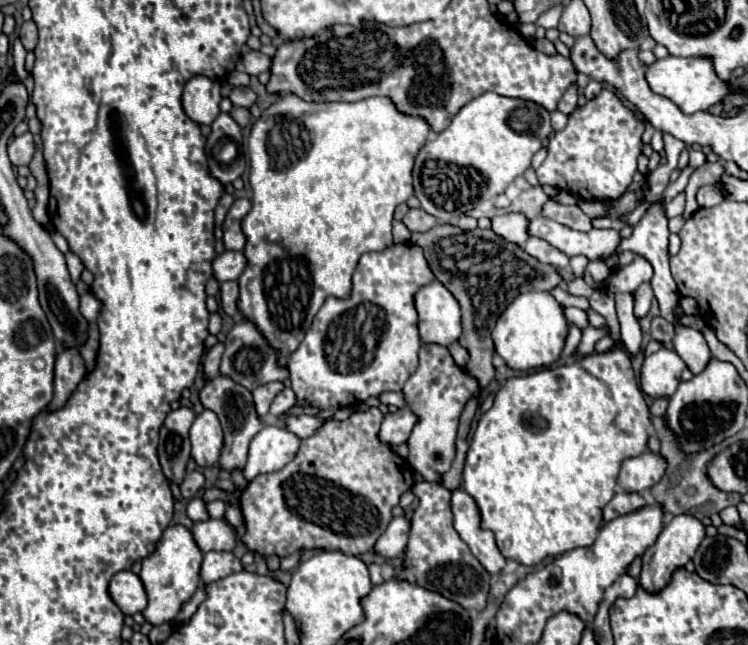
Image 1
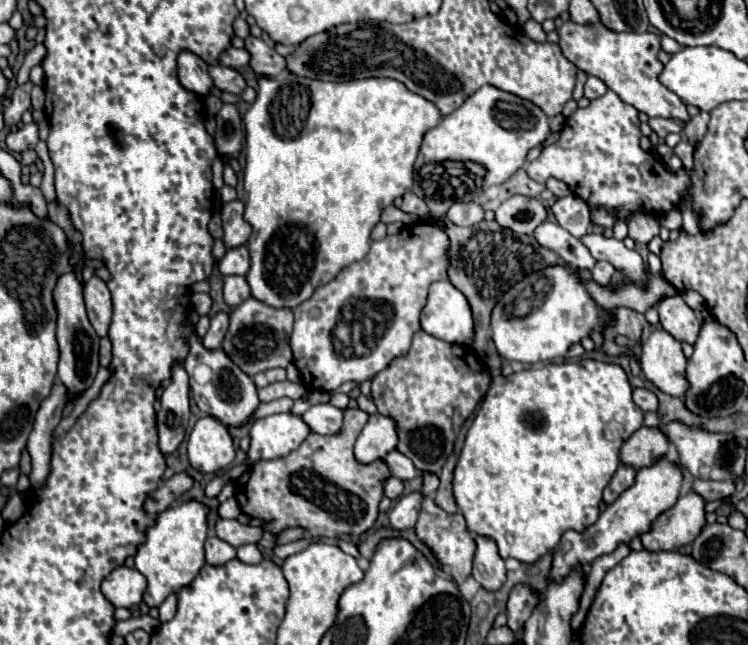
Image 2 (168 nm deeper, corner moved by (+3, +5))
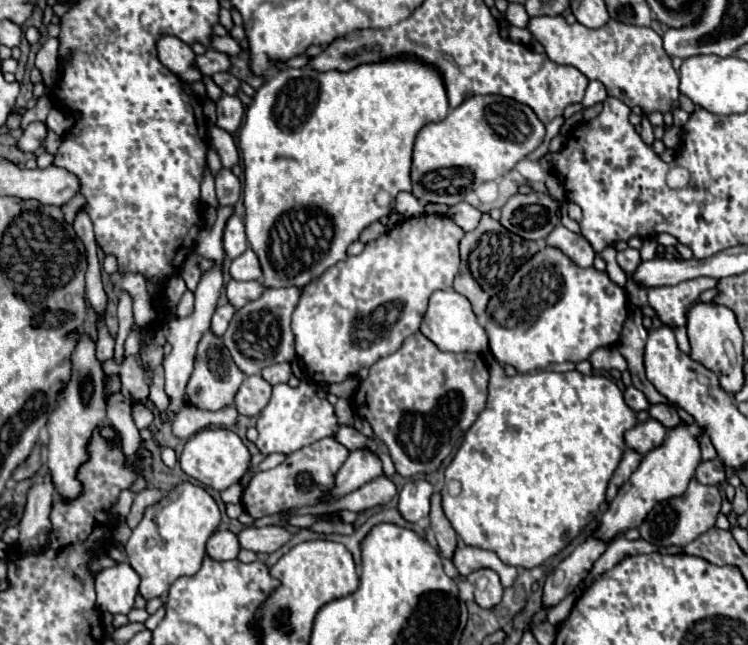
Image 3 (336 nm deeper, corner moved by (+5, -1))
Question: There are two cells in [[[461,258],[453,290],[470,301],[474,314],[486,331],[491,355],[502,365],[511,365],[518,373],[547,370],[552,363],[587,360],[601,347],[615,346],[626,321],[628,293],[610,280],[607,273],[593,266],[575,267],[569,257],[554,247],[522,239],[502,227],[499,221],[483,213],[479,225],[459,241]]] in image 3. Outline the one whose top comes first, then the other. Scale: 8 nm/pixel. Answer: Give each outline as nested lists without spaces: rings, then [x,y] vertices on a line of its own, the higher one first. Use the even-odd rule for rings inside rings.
[[[483,213],[479,225],[462,236],[459,241],[461,258],[459,271],[453,281],[453,290],[464,295],[470,301],[474,314],[484,317],[486,307],[498,291],[504,289],[523,263],[538,254],[540,243],[522,239],[502,227],[499,221]]]
[[[540,245],[538,254],[516,270],[503,290],[490,299],[480,324],[486,331],[491,355],[502,365],[511,365],[518,373],[547,370],[552,363],[587,360],[601,347],[615,346],[629,310],[628,293],[610,280],[607,273],[593,266],[575,267],[569,257],[554,247]]]

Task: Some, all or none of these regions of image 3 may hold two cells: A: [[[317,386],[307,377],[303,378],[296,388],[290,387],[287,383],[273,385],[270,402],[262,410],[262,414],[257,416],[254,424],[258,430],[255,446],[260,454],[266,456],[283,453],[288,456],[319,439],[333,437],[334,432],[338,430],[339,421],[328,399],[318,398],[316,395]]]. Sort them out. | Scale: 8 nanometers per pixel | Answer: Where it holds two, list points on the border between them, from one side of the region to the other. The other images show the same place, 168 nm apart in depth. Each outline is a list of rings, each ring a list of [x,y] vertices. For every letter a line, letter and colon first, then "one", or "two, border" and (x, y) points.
A: one

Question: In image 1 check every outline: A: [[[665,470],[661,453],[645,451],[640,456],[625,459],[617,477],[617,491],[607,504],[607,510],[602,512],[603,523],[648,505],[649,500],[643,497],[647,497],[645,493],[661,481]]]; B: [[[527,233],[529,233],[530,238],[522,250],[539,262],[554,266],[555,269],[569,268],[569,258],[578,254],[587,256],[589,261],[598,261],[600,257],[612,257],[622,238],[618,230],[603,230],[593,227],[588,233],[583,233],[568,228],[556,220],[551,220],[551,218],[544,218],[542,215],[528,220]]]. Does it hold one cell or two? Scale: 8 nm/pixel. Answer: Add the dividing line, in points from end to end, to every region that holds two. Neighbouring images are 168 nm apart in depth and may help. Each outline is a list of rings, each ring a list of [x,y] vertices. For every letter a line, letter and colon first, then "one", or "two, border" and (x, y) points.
A: two, border (617, 490), (641, 492), (644, 494)
B: two, border (530, 237), (534, 236), (544, 239), (569, 257)

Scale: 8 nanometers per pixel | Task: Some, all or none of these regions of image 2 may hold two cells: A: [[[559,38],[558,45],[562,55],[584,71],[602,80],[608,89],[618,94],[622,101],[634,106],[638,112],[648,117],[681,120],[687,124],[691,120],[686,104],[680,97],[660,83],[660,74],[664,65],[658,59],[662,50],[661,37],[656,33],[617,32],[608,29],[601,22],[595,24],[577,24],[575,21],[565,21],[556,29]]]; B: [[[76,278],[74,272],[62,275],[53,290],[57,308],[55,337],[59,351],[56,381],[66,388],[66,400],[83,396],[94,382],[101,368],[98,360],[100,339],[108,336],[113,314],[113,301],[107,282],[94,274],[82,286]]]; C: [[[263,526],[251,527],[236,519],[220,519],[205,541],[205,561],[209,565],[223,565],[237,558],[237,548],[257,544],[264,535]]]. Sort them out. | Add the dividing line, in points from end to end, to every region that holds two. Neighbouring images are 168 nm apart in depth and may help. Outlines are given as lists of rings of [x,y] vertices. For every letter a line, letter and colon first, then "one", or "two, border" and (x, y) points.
A: one
B: two, border (83, 286), (82, 297), (87, 318), (100, 337)
C: two, border (214, 531), (218, 537), (236, 548)

